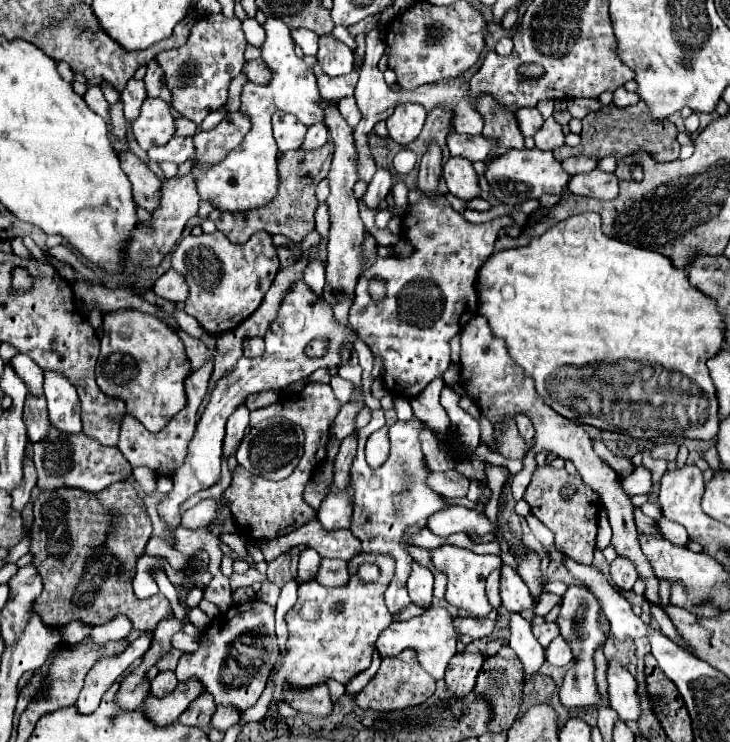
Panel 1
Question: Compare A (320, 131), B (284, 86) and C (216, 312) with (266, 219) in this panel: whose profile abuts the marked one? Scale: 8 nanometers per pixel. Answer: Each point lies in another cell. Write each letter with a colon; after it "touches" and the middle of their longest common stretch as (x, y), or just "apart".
A: touches (314, 149)
B: touches (262, 205)
C: touches (261, 230)

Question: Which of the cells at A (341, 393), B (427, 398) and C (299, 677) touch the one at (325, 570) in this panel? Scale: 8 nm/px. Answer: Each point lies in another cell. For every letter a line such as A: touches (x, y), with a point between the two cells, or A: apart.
A: apart
B: apart
C: touches (335, 585)

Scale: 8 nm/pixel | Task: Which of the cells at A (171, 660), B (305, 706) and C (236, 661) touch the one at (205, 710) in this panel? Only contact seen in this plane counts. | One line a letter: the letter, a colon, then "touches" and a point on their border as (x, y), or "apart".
A: apart
B: apart
C: touches (211, 697)

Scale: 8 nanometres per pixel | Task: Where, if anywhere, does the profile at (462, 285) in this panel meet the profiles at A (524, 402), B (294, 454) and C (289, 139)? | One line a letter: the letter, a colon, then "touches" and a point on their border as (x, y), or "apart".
A: touches (466, 323)
B: apart
C: apart

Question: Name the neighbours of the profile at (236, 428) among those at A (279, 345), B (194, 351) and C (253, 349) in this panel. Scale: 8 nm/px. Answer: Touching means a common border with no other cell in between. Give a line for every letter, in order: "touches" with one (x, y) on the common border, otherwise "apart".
A: touches (225, 426)
B: apart
C: apart

